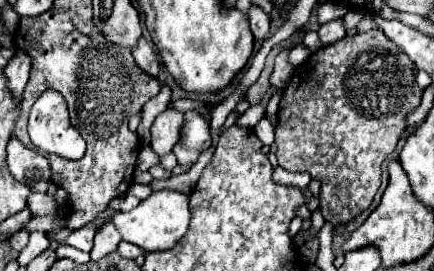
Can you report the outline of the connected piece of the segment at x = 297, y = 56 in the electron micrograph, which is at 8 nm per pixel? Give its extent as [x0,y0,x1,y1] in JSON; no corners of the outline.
[289,44,311,66]

